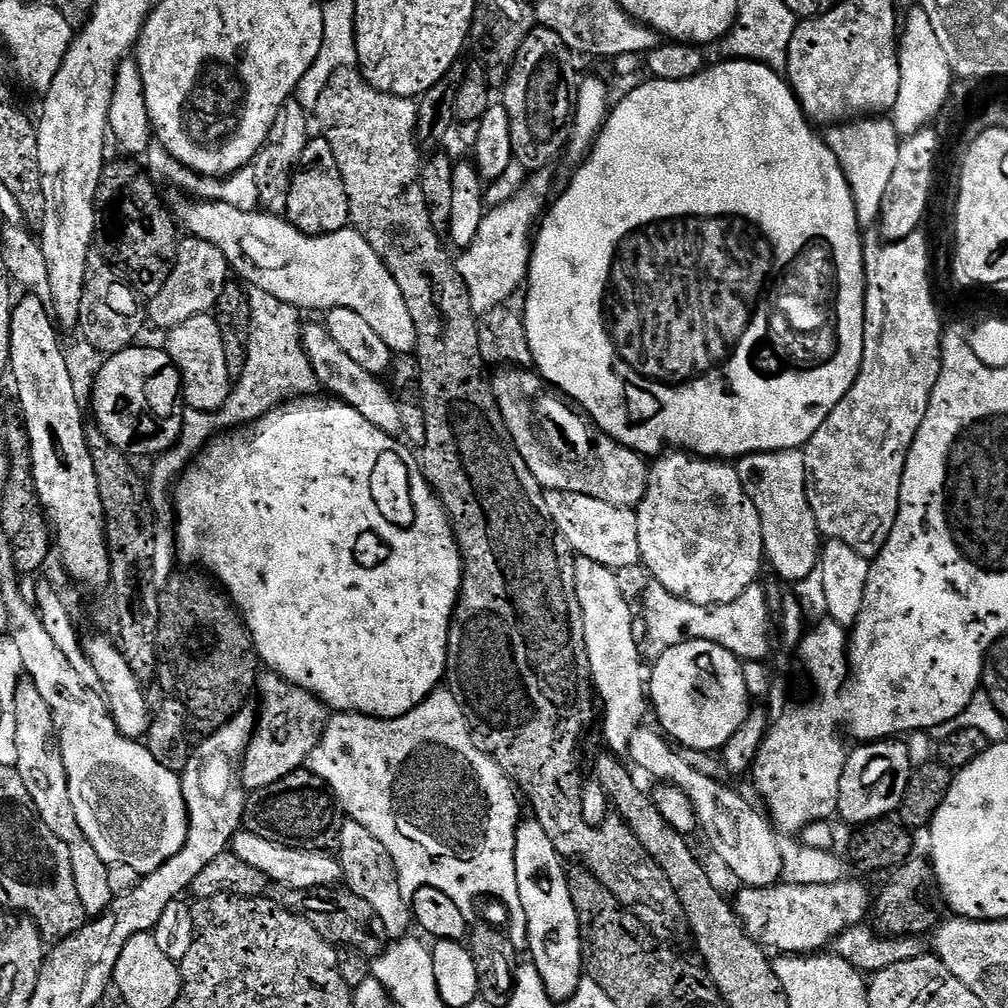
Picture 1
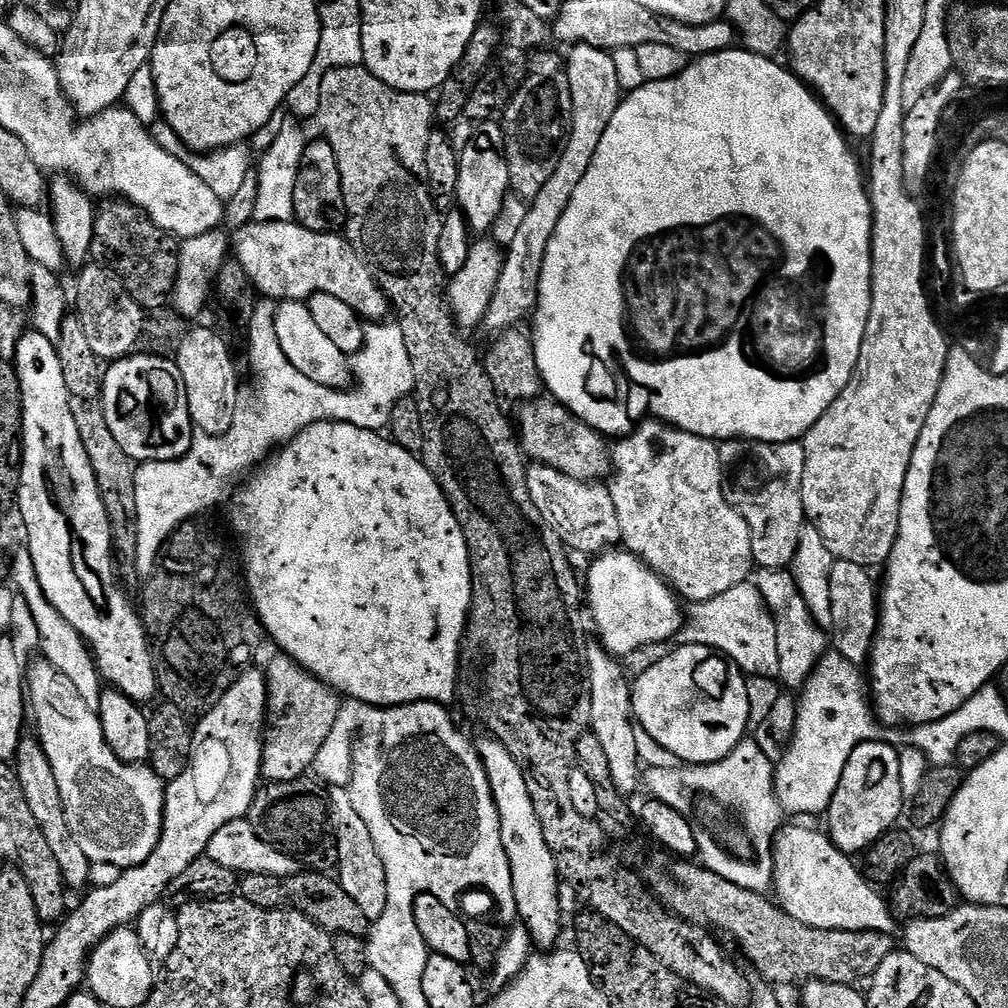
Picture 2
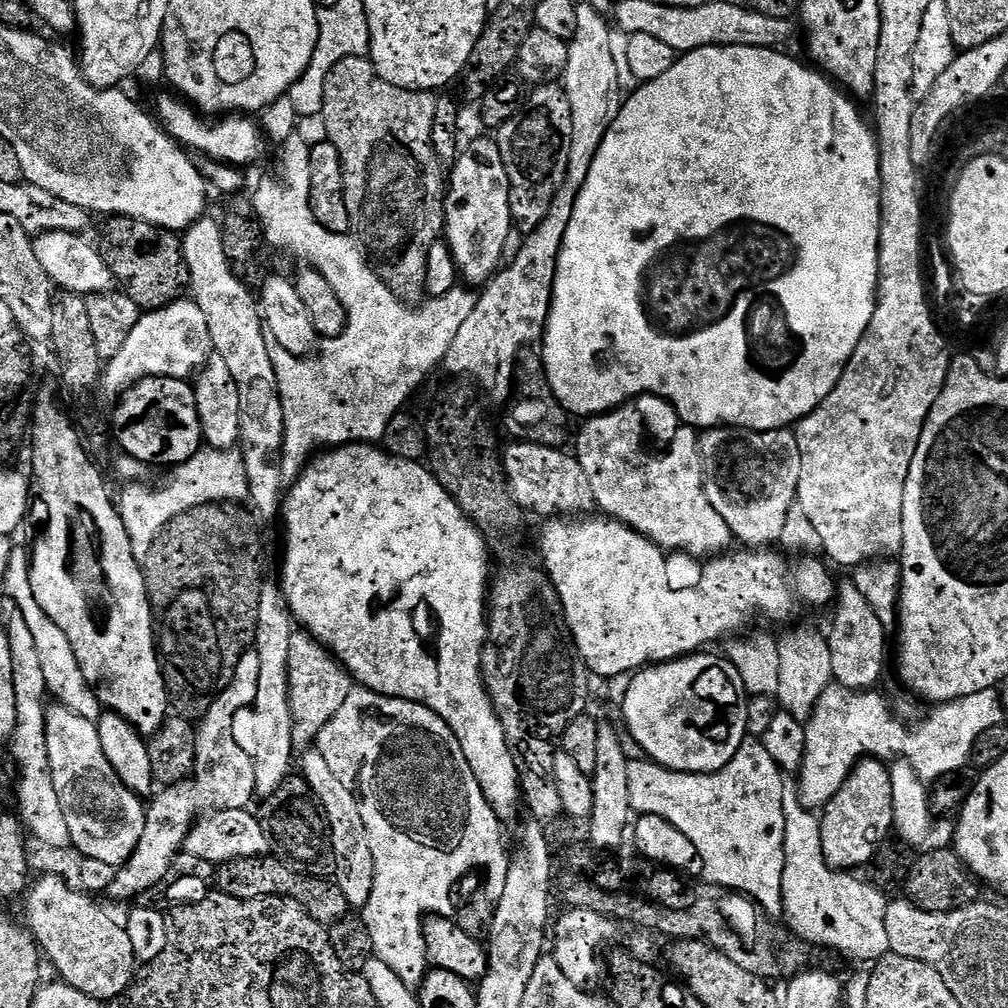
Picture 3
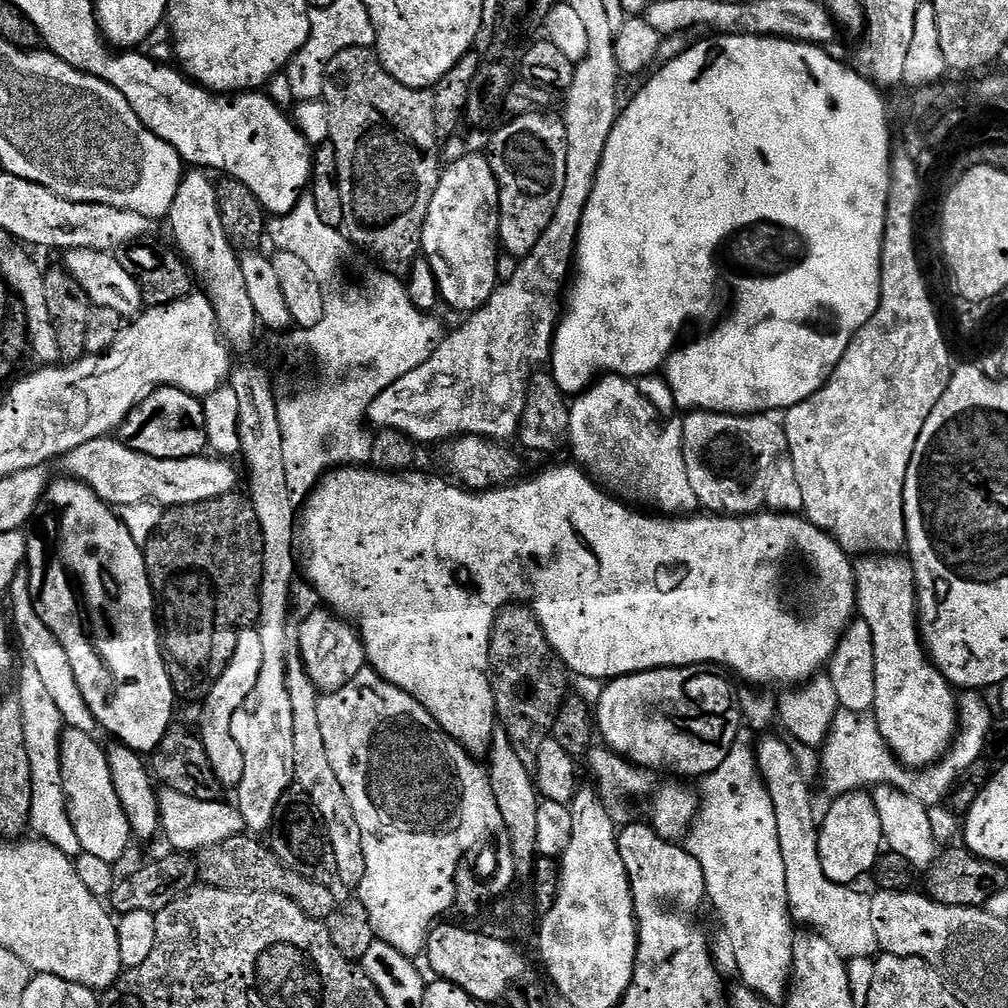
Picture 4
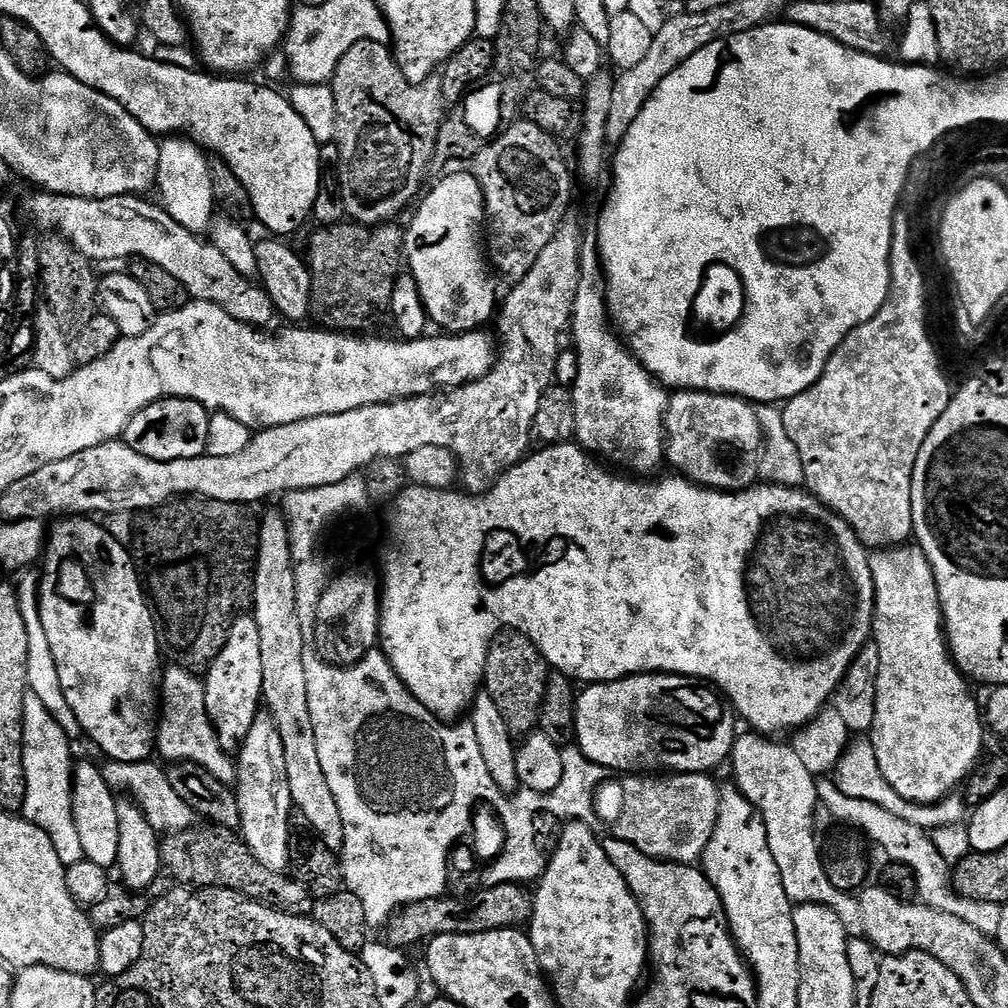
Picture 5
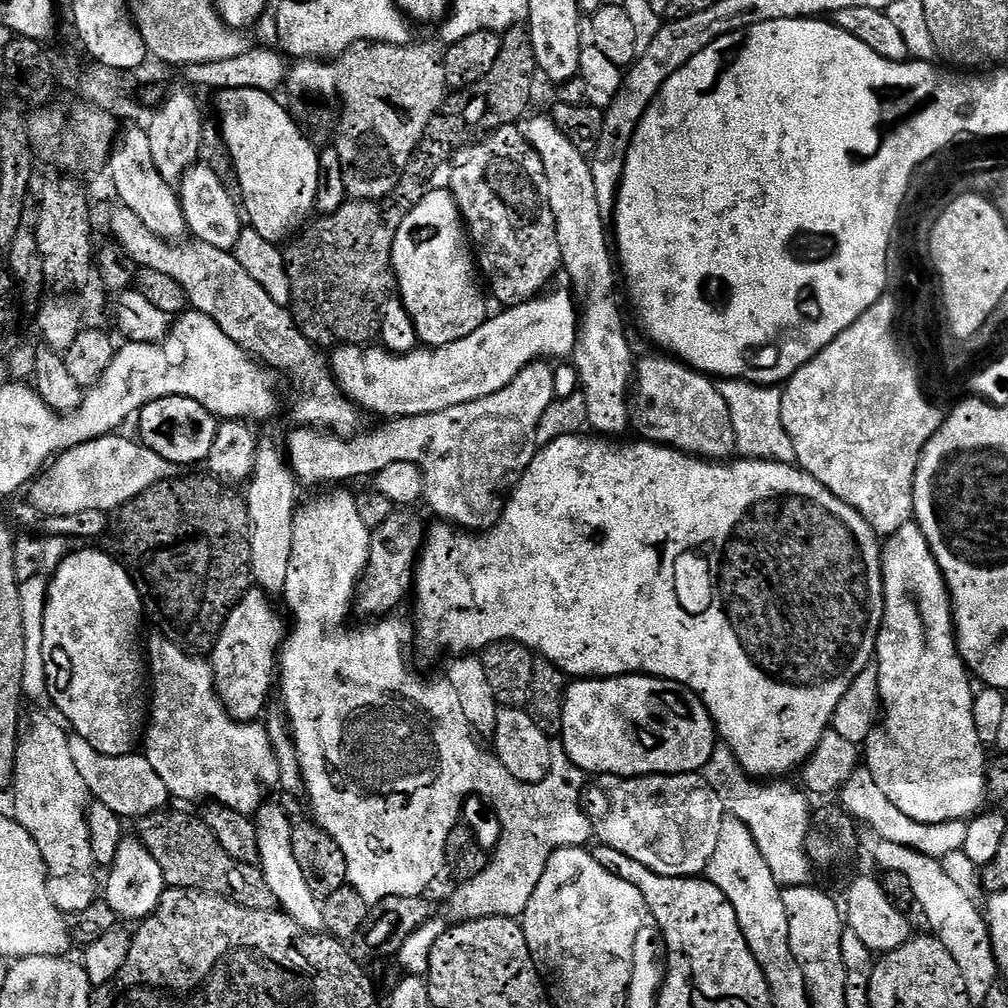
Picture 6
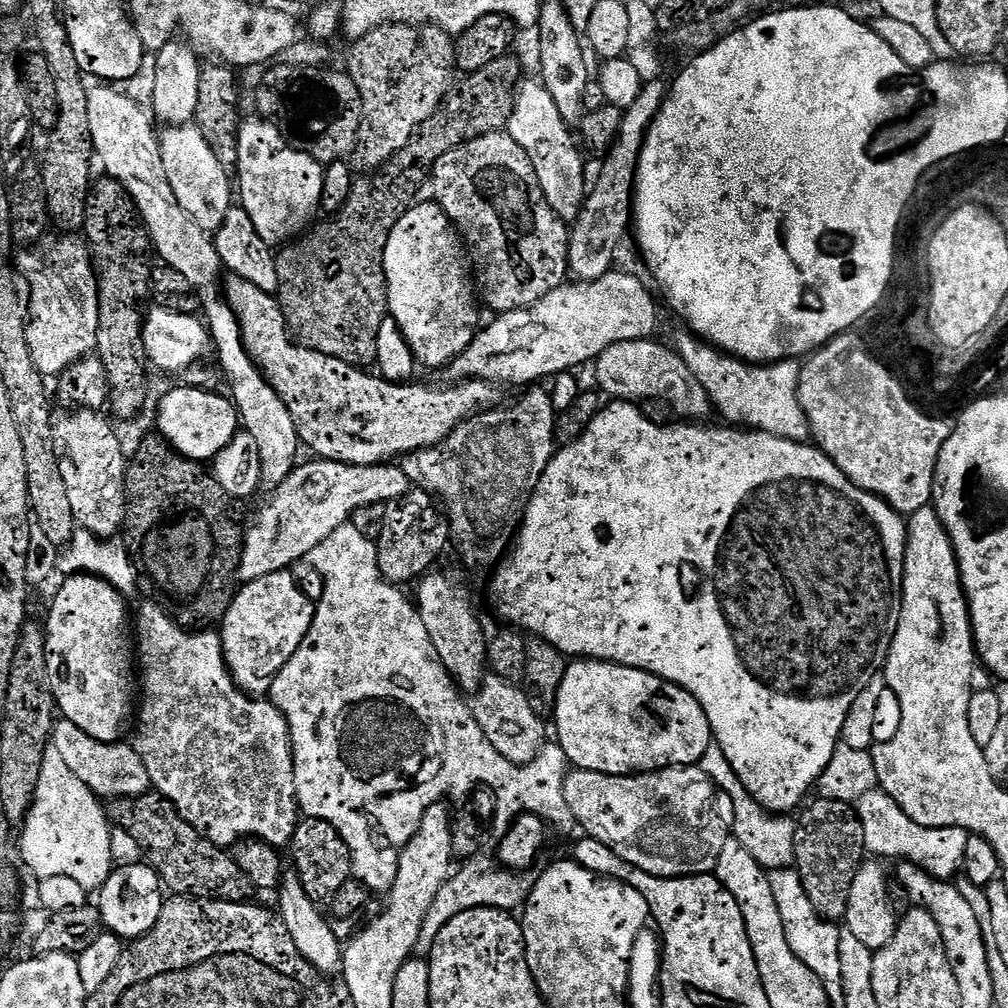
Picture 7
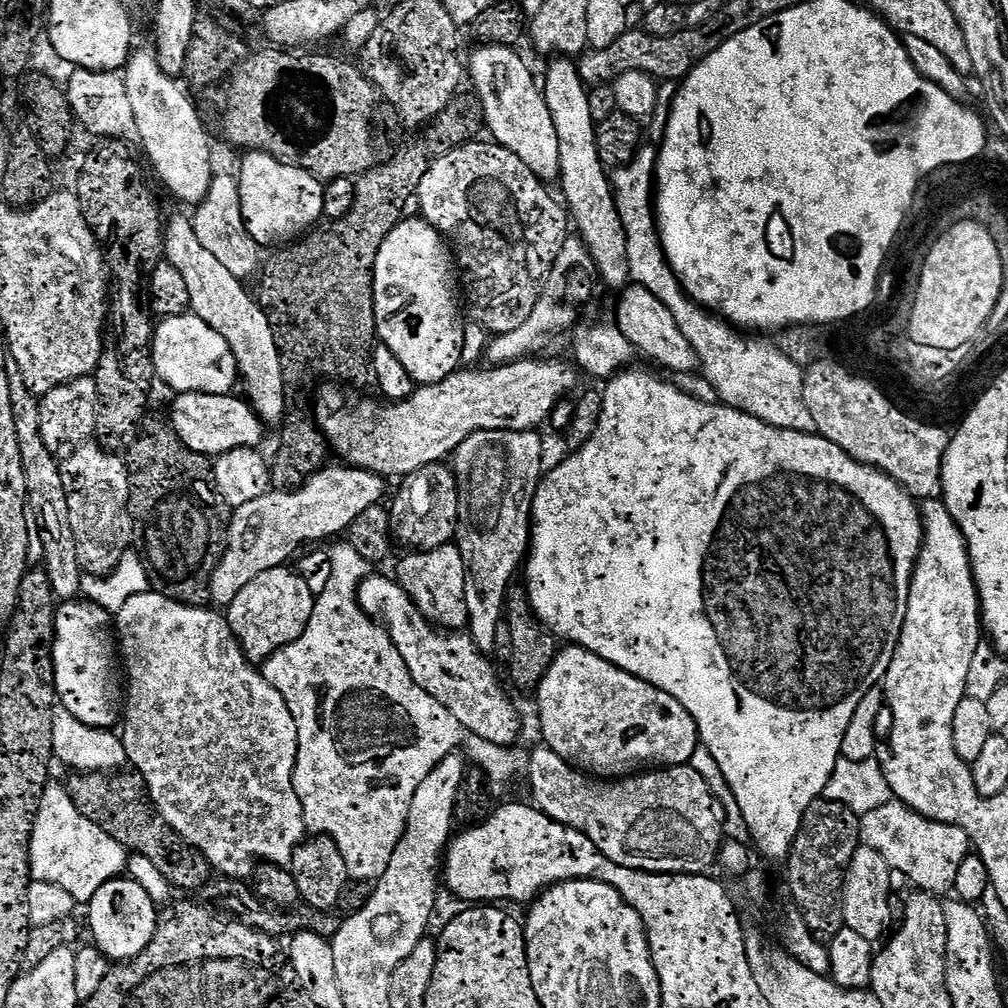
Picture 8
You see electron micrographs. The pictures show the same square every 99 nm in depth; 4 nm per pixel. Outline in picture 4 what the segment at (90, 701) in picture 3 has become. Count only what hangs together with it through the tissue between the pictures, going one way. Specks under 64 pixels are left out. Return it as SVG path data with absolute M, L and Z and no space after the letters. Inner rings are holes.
M21 570L13 578L10 589L10 616L14 621L14 632L20 635L20 642L24 646L26 659L35 665L38 673L43 679L43 684L48 689L51 697L54 698L55 705L58 706L58 714L62 714L65 725L74 730L82 730L82 734L96 738L101 735L102 729L100 724L90 714L90 706L86 706L86 698L78 690L78 682L74 682L74 670L70 666L70 658L66 658L66 650L62 642L46 626L44 617L38 611L37 601L30 594L28 585L28 572Z

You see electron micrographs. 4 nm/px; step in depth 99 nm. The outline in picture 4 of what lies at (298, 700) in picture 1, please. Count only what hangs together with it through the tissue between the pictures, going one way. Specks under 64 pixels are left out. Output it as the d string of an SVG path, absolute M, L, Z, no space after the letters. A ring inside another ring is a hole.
M319 606L300 624L300 634L298 640L300 649L298 655L300 661L304 663L306 674L310 678L310 682L314 684L317 690L327 694L338 691L342 686L346 686L346 682L350 682L350 678L354 678L366 666L366 653L364 651L364 643L360 640L360 633L349 621L343 616L336 615L335 612L327 607Z

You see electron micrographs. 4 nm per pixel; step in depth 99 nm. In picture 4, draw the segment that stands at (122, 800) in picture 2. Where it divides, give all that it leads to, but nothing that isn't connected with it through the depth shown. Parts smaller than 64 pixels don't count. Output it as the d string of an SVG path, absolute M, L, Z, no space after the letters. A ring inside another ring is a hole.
M68 728L65 731L64 737L60 739L62 786L81 852L95 854L97 858L115 865L123 858L128 843L133 843L134 837L122 810L122 802L118 802L118 790L114 790L107 751L103 747L100 749L96 743L93 737L82 734L82 730Z

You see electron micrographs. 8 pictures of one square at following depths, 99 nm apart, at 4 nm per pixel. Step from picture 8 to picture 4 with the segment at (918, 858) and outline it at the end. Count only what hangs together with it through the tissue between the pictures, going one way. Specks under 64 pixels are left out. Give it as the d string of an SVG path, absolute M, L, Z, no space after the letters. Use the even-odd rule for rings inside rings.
M964 690L958 696L958 731L956 739L947 756L935 765L936 777L929 784L923 784L915 771L909 770L896 759L878 730L875 715L863 712L840 711L834 718L828 741L824 743L820 755L820 775L829 797L845 796L848 792L872 790L877 785L888 784L907 796L912 796L927 806L933 806L945 799L946 793L960 779L962 773L970 770L976 760L985 755L986 734L990 730L994 713L988 709L981 693L976 690Z

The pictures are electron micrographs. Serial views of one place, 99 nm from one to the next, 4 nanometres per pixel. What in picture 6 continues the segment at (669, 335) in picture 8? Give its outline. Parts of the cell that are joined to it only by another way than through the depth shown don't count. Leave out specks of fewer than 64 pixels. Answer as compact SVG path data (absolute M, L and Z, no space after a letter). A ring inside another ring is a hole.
M552 292L541 294L534 300L527 300L525 304L514 304L500 310L500 313L489 315L485 319L482 326L478 326L478 330L474 330L474 334L470 334L466 338L462 338L458 342L450 342L441 348L430 348L427 346L417 346L412 352L389 352L383 346L371 348L371 343L368 342L344 342L339 345L340 348L336 353L330 356L330 369L333 376L336 378L336 383L340 386L340 391L352 401L353 404L359 406L361 409L367 410L369 408L372 412L377 412L380 418L395 418L397 416L421 416L422 414L432 414L438 410L450 410L450 406L460 406L466 402L474 400L481 400L482 398L494 394L498 390L502 390L510 384L530 363L543 361L545 358L552 358L548 356L564 356L564 358L571 357L572 351L576 348L576 333L578 331L578 308L576 312L577 301L574 299L573 293L568 292Z

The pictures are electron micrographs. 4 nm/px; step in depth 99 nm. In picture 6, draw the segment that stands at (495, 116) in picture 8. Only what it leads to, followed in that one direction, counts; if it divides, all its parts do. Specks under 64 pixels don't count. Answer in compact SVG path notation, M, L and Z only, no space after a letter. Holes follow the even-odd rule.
M544 114L544 116L536 116L532 121L529 122L528 128L526 127L526 135L530 143L534 146L536 153L542 158L542 164L544 166L544 173L546 174L546 187L548 187L548 201L550 202L550 210L554 214L556 219L556 244L560 247L560 262L563 271L569 272L572 275L571 287L575 289L578 293L580 291L579 299L585 300L588 303L588 309L583 309L582 319L578 324L578 331L576 333L576 348L572 351L570 357L571 363L574 365L575 375L578 377L578 382L580 378L580 384L578 384L579 391L584 393L586 398L586 414L588 415L588 428L591 429L593 433L605 434L608 436L615 435L614 432L624 432L629 431L630 428L630 389L634 384L634 359L632 360L632 344L630 341L624 337L624 316L620 313L620 308L616 305L616 276L618 280L618 268L614 263L614 252L610 247L610 232L604 229L604 224L606 224L606 218L602 214L602 210L598 210L598 193L594 190L594 174L592 173L592 166L589 157L585 153L580 152L574 146L574 142L570 142L570 138L566 138L566 134L562 134L562 130L558 130L556 123L552 121L551 115Z

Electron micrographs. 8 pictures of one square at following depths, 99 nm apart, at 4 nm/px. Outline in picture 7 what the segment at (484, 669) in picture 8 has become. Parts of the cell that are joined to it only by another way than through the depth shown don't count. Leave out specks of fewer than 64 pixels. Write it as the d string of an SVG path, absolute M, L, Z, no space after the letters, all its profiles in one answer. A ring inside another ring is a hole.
M491 674L485 675L479 691L471 697L470 707L490 746L494 746L494 750L498 750L498 754L502 754L502 758L512 764L529 764L546 742L545 721L534 710L534 706L530 706L523 687L517 686L513 681Z

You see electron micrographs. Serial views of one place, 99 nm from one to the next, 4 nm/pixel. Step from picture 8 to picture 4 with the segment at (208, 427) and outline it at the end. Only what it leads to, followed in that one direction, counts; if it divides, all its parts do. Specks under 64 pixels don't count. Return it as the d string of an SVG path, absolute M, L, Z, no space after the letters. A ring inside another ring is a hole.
M157 388L149 392L120 425L118 438L130 446L130 450L138 450L159 460L199 456L205 451L208 442L203 403L180 388Z

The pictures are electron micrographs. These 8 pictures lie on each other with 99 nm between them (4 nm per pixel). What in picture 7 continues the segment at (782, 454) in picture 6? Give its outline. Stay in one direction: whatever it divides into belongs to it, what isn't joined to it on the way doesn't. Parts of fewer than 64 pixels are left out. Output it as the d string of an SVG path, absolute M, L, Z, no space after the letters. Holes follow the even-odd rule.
M683 330L676 336L676 353L686 362L690 374L702 382L702 390L712 400L712 407L725 416L727 423L745 430L774 434L790 442L805 443L809 439L808 419L798 398L801 365L796 360L780 360L777 364L749 364L737 356L721 352L695 332Z

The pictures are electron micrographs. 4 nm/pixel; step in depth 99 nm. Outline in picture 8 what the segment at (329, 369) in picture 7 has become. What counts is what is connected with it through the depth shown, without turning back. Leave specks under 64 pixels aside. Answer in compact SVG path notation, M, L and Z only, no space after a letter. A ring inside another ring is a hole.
M525 358L516 360L513 364L501 364L499 366L484 366L481 372L464 372L465 370L457 370L449 374L449 376L442 382L437 384L425 384L417 387L412 395L407 396L404 400L397 400L395 402L368 404L365 408L344 408L344 392L343 387L337 386L332 382L324 382L320 388L320 393L316 396L316 412L314 411L314 419L317 428L324 433L324 437L328 439L331 451L336 452L341 456L341 461L347 462L351 467L364 468L368 472L377 473L385 478L391 476L401 476L407 478L412 473L422 470L422 466L430 466L431 464L438 464L447 461L452 453L456 451L458 446L462 446L462 442L466 442L466 438L470 438L470 434L481 432L482 430L506 430L507 432L529 432L531 430L539 429L539 424L544 424L552 416L552 411L560 404L560 399L563 398L567 392L572 392L576 388L576 372L577 369L571 363L563 364L560 360L536 360L537 358Z

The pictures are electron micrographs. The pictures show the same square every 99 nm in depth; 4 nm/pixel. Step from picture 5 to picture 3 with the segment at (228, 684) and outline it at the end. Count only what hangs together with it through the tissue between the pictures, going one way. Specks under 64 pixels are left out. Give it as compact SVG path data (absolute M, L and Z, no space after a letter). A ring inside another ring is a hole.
M254 650L242 654L230 686L222 690L196 728L196 769L189 779L167 785L151 797L152 805L149 803L146 808L146 826L142 830L142 838L138 838L138 846L134 846L131 858L117 867L114 882L110 882L108 887L109 897L132 900L151 888L159 889L166 872L182 852L189 830L199 817L210 812L238 810L251 805L256 793L254 762L250 754L246 754L246 750L234 742L232 723L238 710L248 708L254 702L261 670L262 662Z

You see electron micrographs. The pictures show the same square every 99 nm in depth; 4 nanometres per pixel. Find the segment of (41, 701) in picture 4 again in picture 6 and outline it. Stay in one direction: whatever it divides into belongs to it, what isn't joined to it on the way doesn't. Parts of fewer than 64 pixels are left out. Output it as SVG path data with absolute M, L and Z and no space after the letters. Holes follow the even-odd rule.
M40 716L29 728L27 725L16 751L14 781L14 819L38 842L48 871L54 876L87 872L94 864L88 829L90 793L86 782L82 782L82 774L78 774L78 769L74 767L69 733L65 725L59 719L56 720Z

